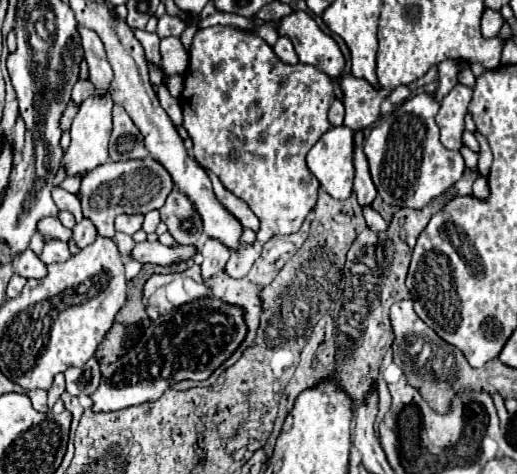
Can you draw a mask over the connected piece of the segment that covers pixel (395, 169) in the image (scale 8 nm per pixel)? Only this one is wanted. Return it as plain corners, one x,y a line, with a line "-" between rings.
419,93
395,107
387,119
371,129
365,141
365,155
369,159
373,183
385,203
413,209
425,207
431,199
447,191
463,173
465,161
461,153
445,149
439,141
439,127
435,123
437,111
439,101
435,95

